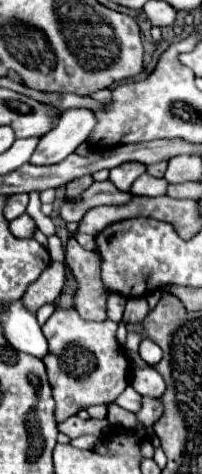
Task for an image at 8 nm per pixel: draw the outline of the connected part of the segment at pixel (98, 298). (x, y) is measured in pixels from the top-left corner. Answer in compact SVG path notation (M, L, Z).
M74 237L65 246L65 262L71 268L79 288L75 292L75 310L85 320L107 320L107 290L101 282L101 258L97 251L83 250Z

